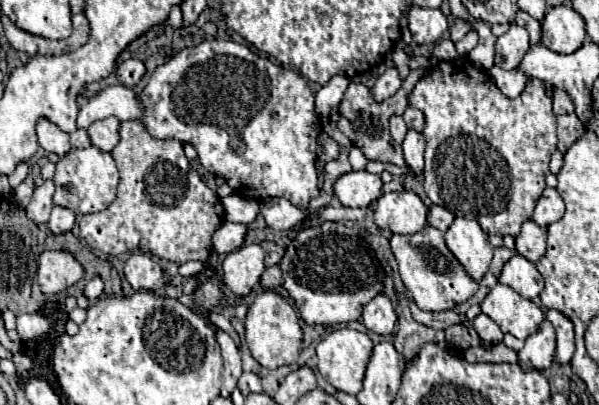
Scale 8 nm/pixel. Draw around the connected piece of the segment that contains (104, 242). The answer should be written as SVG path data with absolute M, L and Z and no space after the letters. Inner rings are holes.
M128 120L122 122L120 142L112 150L120 170L116 200L102 212L80 218L80 238L104 254L124 254L142 248L158 258L184 264L188 260L204 262L212 254L212 234L224 222L224 206L192 170L178 140L156 140L146 128Z

